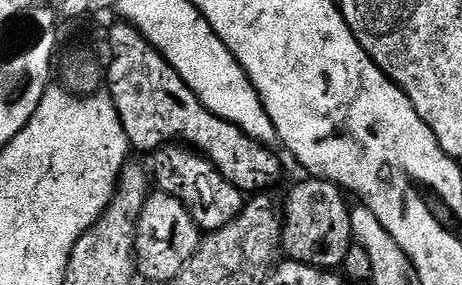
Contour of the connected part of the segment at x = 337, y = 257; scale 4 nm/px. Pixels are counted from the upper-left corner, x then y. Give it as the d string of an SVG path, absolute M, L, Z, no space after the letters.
M304 177L301 183L296 183L288 191L284 203L282 199L282 226L280 229L280 246L283 254L293 263L304 263L307 267L321 269L336 269L344 259L344 235L346 239L346 207L341 188L331 183L329 179Z

